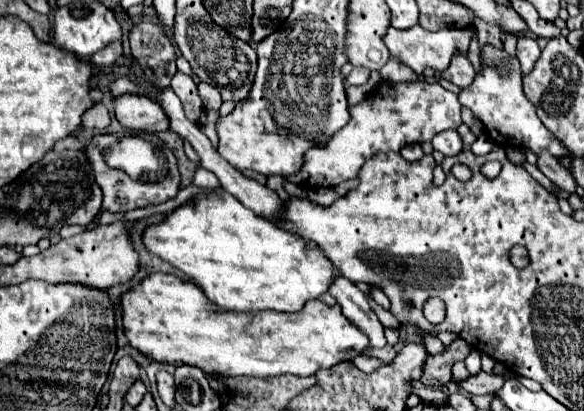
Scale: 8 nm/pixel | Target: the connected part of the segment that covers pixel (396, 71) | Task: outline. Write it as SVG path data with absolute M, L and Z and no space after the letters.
M390 59L386 63L386 67L380 69L380 73L382 73L384 81L390 81L390 83L414 83L414 81L418 81L418 77L414 77L414 71L408 71L400 63L396 63L396 59Z

